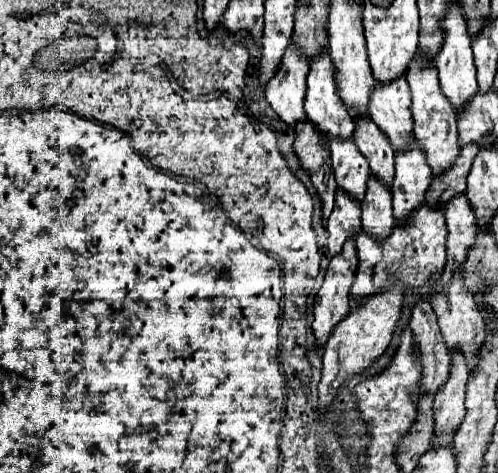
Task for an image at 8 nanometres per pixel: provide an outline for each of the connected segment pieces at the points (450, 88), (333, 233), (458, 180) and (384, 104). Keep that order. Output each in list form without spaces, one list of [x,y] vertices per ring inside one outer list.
[[[452,2],[446,18],[442,20],[444,26],[444,44],[436,56],[436,68],[438,68],[438,82],[440,82],[440,90],[442,94],[450,100],[452,108],[456,112],[460,112],[470,100],[472,96],[478,92],[478,84],[476,84],[476,68],[474,68],[474,60],[472,60],[472,48],[470,42],[472,38],[468,38],[468,30],[464,26],[464,16],[460,14],[460,6],[456,6]]]
[[[342,190],[336,194],[336,206],[328,218],[328,250],[332,256],[342,252],[344,242],[362,230],[360,202],[348,198]]]
[[[464,146],[452,170],[442,174],[440,178],[434,178],[426,194],[426,204],[430,208],[444,208],[452,198],[466,192],[466,178],[470,174],[476,154],[478,154],[478,146]]]
[[[404,76],[388,84],[374,84],[370,102],[370,120],[386,134],[394,152],[408,150],[412,138],[412,98]]]

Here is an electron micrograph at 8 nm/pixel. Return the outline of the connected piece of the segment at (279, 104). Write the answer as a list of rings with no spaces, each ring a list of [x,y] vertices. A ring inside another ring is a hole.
[[[290,42],[280,74],[266,86],[266,100],[282,122],[294,128],[298,122],[306,122],[304,98],[306,98],[306,76],[310,64],[300,56],[300,50]]]

